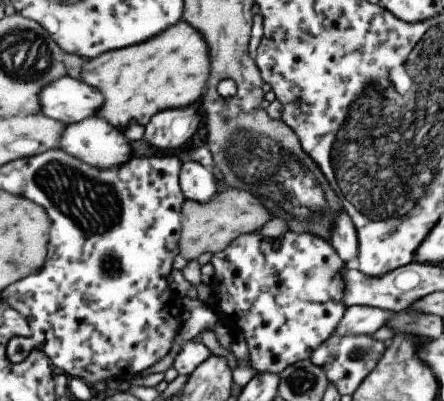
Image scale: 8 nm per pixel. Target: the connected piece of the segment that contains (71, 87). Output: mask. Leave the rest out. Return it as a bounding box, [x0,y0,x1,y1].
[39,75,104,126]

